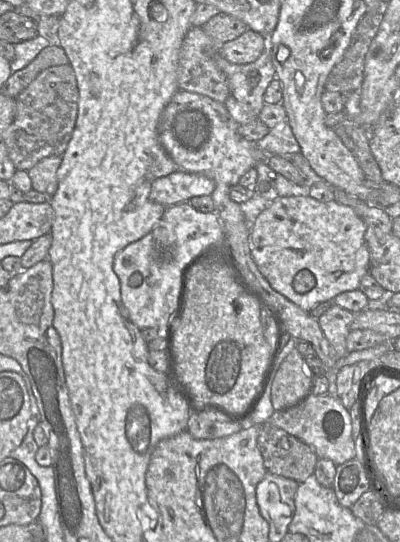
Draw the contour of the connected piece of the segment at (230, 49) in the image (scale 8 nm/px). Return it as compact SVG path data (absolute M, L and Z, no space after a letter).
M248 29L234 40L221 45L220 54L232 64L256 61L265 49L265 37Z

